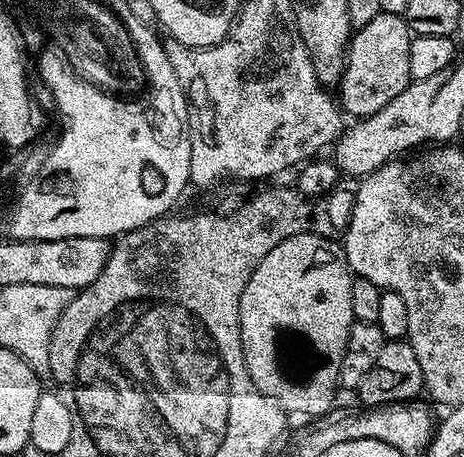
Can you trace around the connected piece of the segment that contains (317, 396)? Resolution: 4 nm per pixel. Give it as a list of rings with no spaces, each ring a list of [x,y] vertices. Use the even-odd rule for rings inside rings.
[[[310,232],[281,240],[281,244],[277,244],[277,248],[273,248],[273,252],[269,252],[261,264],[257,264],[253,276],[249,276],[249,284],[245,284],[239,301],[245,368],[256,388],[274,400],[276,406],[282,406],[284,411],[326,415],[336,405],[339,368],[345,354],[345,344],[349,340],[349,328],[356,322],[353,316],[352,277],[342,245]]]

